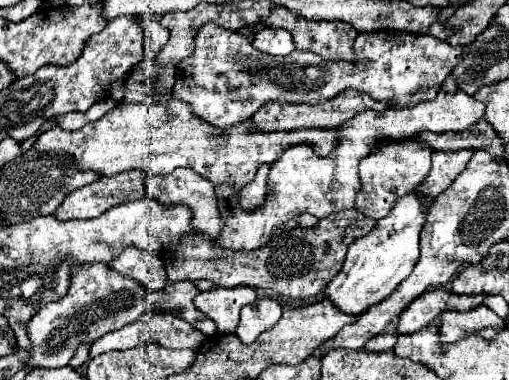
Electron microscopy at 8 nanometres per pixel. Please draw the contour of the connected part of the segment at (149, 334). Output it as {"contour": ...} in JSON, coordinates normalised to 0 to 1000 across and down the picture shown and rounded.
{"contour":[[[295,821],[295,826],[283,826],[279,837],[271,837],[267,847],[248,853],[248,858],[236,863],[236,868],[212,874],[208,884],[193,889],[189,900],[181,900],[181,911],[177,911],[177,942],[189,942],[189,937],[196,937],[196,932],[204,932],[204,926],[216,926],[216,921],[267,916],[271,905],[283,905],[283,900],[318,905],[318,911],[326,911],[326,916],[389,916],[389,911],[401,900],[401,879],[389,874],[385,863],[377,863],[369,847],[361,847],[358,837],[350,837],[350,832],[342,832],[342,826]]]}

